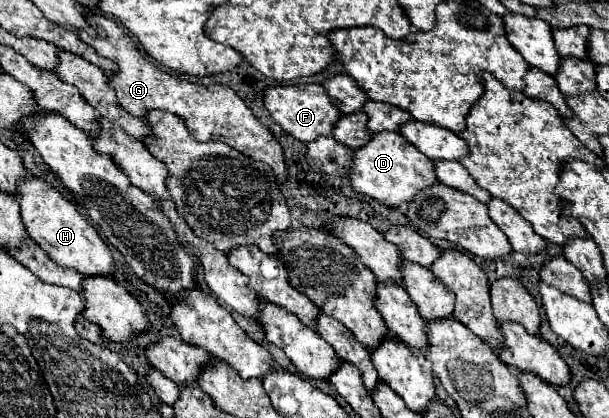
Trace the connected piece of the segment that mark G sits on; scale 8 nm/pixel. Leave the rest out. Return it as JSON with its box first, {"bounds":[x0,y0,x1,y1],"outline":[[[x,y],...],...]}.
{"bounds":[78,16,288,184],"outline":[[[96,16],[96,32],[98,36],[92,38],[86,32],[80,32],[78,36],[90,44],[100,56],[114,60],[120,66],[120,72],[110,78],[110,86],[116,90],[116,98],[124,110],[128,110],[132,116],[144,118],[150,110],[164,110],[180,116],[186,122],[188,132],[198,140],[198,142],[210,142],[210,140],[222,140],[228,142],[232,148],[238,152],[266,162],[274,172],[278,184],[284,184],[288,178],[286,172],[286,162],[284,162],[284,152],[282,146],[276,142],[272,132],[258,122],[258,118],[252,114],[250,108],[242,102],[240,96],[228,86],[214,84],[214,86],[202,86],[198,82],[188,82],[188,80],[178,80],[176,76],[162,72],[160,66],[154,62],[148,62],[134,40],[124,32],[122,26],[118,26],[114,20]]]}

